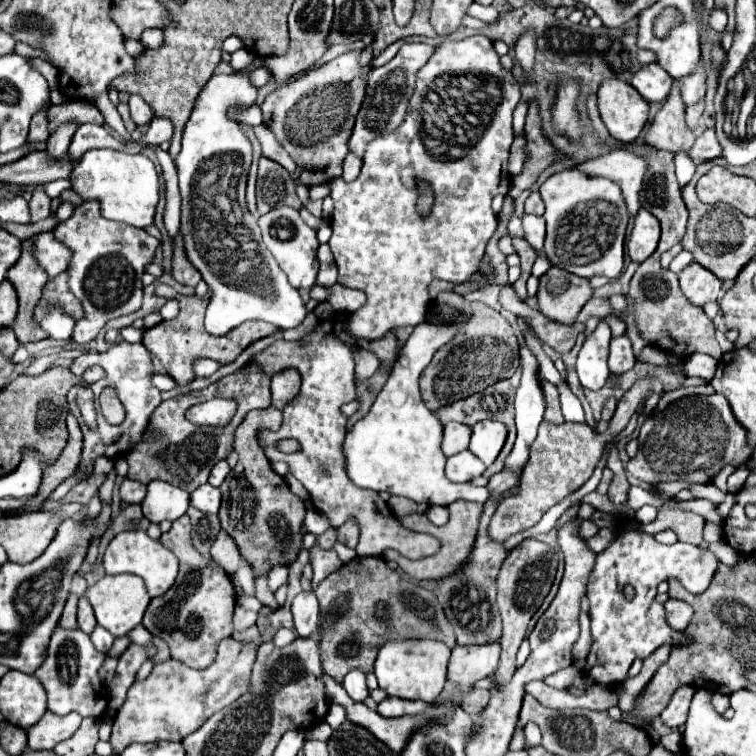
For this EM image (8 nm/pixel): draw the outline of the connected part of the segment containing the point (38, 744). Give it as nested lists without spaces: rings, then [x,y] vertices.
[[[48,712],[28,728],[28,748],[30,750],[52,750],[58,742],[72,736],[74,730],[78,730],[82,718],[76,712],[70,712],[66,716],[58,716],[54,712]]]

